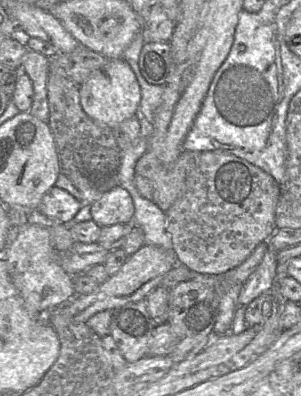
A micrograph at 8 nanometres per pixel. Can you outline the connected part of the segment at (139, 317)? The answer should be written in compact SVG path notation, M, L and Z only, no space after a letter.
M146 298L111 311L110 335L126 362L133 363L146 357L155 328Z

